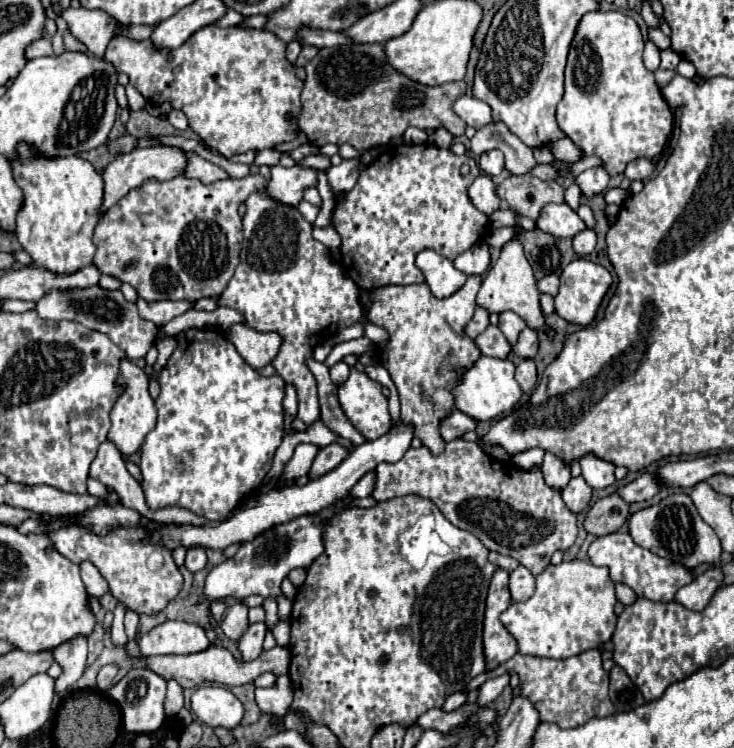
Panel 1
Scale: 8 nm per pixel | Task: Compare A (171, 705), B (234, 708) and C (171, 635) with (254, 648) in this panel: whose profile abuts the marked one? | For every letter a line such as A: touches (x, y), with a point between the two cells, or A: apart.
A: apart
B: apart
C: apart

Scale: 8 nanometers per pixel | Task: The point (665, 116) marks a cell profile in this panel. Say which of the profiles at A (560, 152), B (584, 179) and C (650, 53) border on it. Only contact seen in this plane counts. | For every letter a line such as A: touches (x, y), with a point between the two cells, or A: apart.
A: touches (575, 145)
B: touches (607, 171)
C: touches (643, 60)

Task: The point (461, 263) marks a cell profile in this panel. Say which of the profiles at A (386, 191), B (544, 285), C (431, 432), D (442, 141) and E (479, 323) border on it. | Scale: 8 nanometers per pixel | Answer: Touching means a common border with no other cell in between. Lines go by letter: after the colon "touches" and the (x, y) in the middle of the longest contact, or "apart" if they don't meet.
A: touches (467, 249)
B: apart
C: touches (476, 274)
D: apart
E: apart

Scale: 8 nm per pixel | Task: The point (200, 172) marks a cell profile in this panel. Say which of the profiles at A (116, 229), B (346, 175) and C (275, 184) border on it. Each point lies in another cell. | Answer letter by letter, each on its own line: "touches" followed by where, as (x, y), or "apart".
A: touches (202, 181)
B: apart
C: apart

